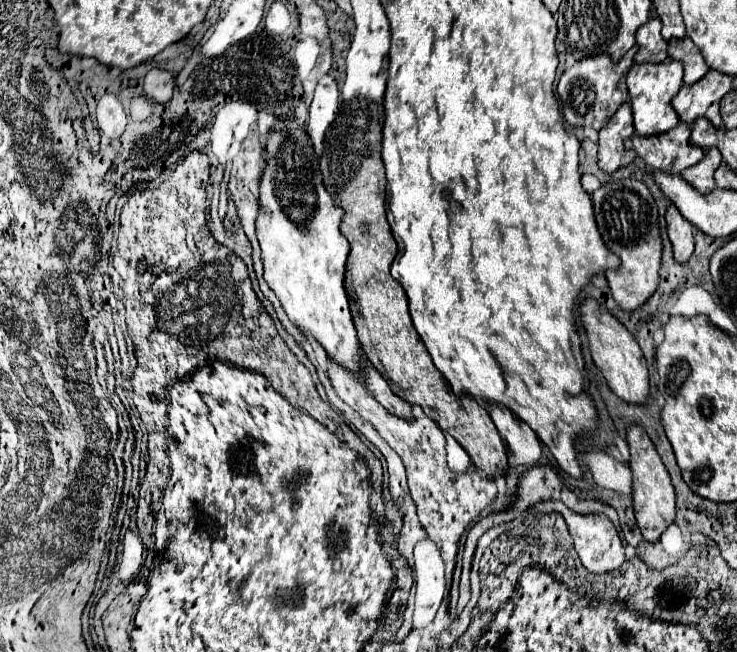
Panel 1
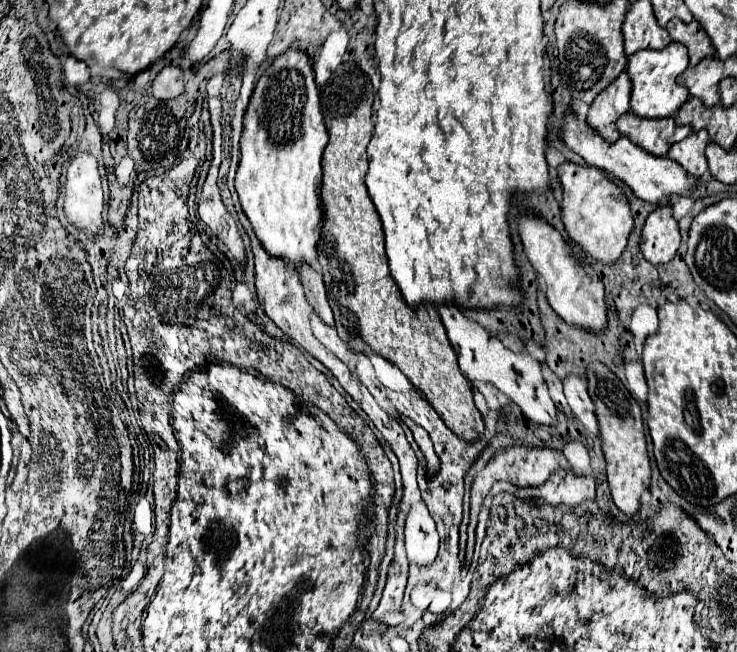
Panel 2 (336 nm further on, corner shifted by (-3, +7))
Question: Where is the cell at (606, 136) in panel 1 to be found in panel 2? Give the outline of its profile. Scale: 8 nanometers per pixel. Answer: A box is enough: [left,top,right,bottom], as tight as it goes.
[587,72,631,142]

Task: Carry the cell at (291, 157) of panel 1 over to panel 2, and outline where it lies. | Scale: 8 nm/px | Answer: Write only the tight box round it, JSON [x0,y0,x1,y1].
[235,46,327,266]

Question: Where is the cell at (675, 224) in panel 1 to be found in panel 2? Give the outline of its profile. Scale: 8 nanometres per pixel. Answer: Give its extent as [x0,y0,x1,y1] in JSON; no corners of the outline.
[641,204,681,264]

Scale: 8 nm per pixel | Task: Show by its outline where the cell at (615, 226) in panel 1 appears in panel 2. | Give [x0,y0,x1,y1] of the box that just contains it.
[557,162,633,264]

